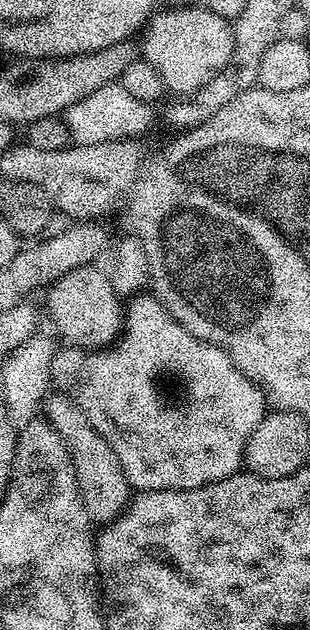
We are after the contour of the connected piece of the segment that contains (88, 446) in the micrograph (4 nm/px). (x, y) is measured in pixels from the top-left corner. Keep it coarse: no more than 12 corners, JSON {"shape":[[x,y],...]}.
{"shape":[[62,394],[41,405],[96,525],[133,496],[117,454]]}

